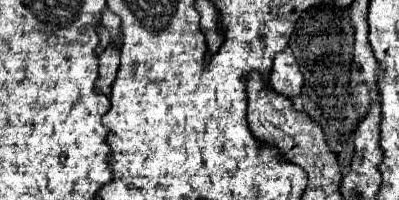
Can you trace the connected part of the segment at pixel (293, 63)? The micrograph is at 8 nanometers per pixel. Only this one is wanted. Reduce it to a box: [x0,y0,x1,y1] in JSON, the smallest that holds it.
[269,53,303,97]

